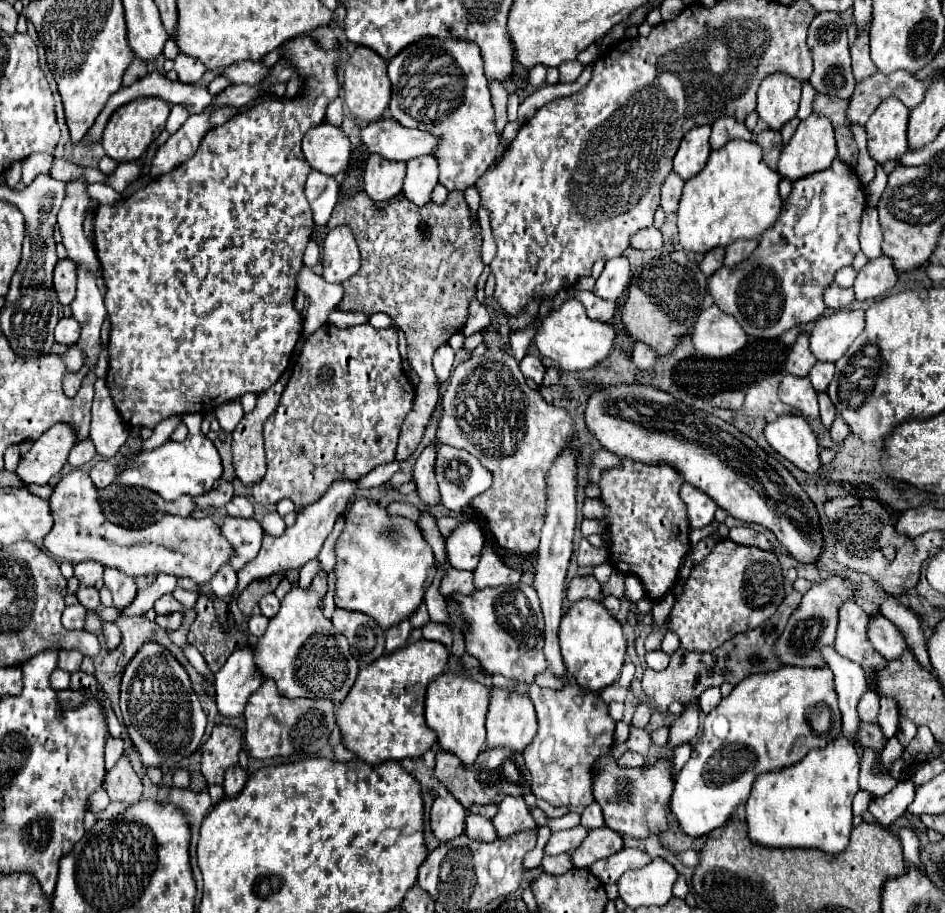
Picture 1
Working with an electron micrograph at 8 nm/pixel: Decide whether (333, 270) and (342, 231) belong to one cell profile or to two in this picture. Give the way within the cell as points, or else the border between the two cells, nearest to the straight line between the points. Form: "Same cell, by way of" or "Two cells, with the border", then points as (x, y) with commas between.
Same cell, by way of (341, 250)

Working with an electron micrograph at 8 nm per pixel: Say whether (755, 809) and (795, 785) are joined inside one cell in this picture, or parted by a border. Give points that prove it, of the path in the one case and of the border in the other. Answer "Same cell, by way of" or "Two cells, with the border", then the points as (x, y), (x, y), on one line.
Same cell, by way of (775, 797)

